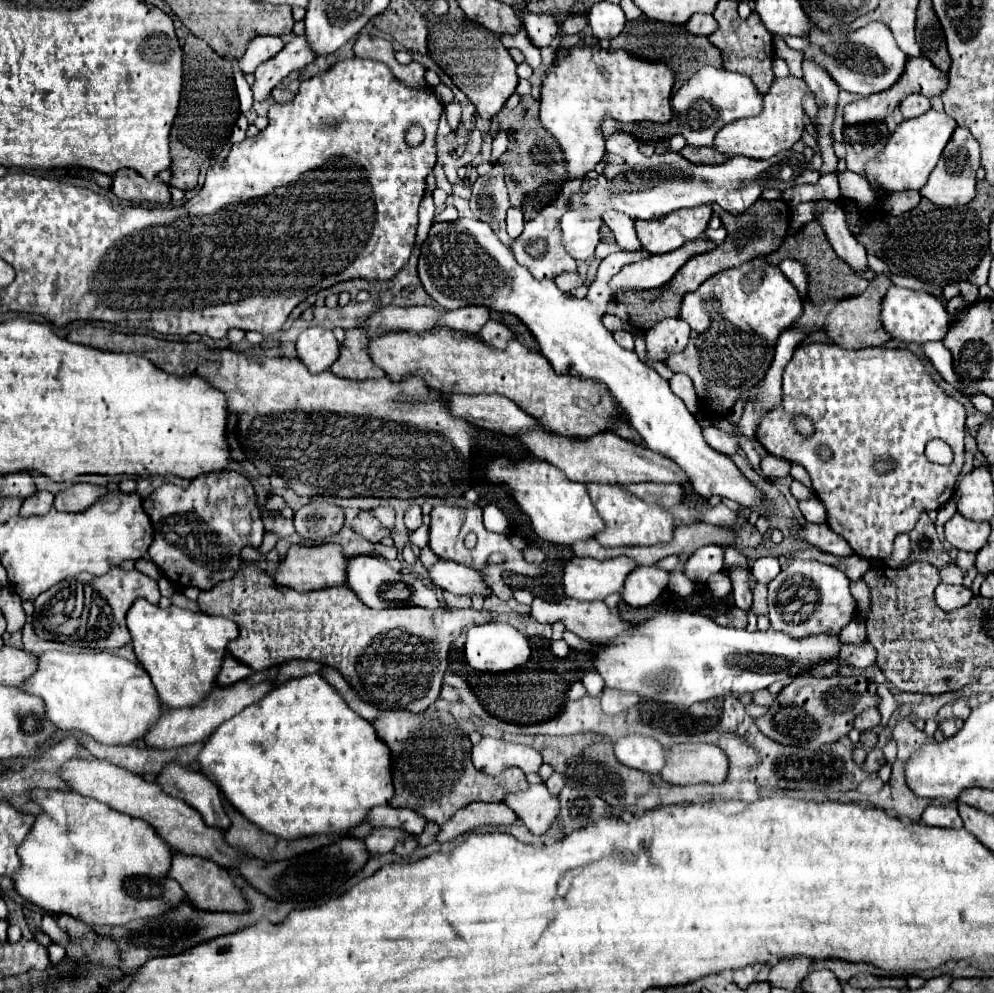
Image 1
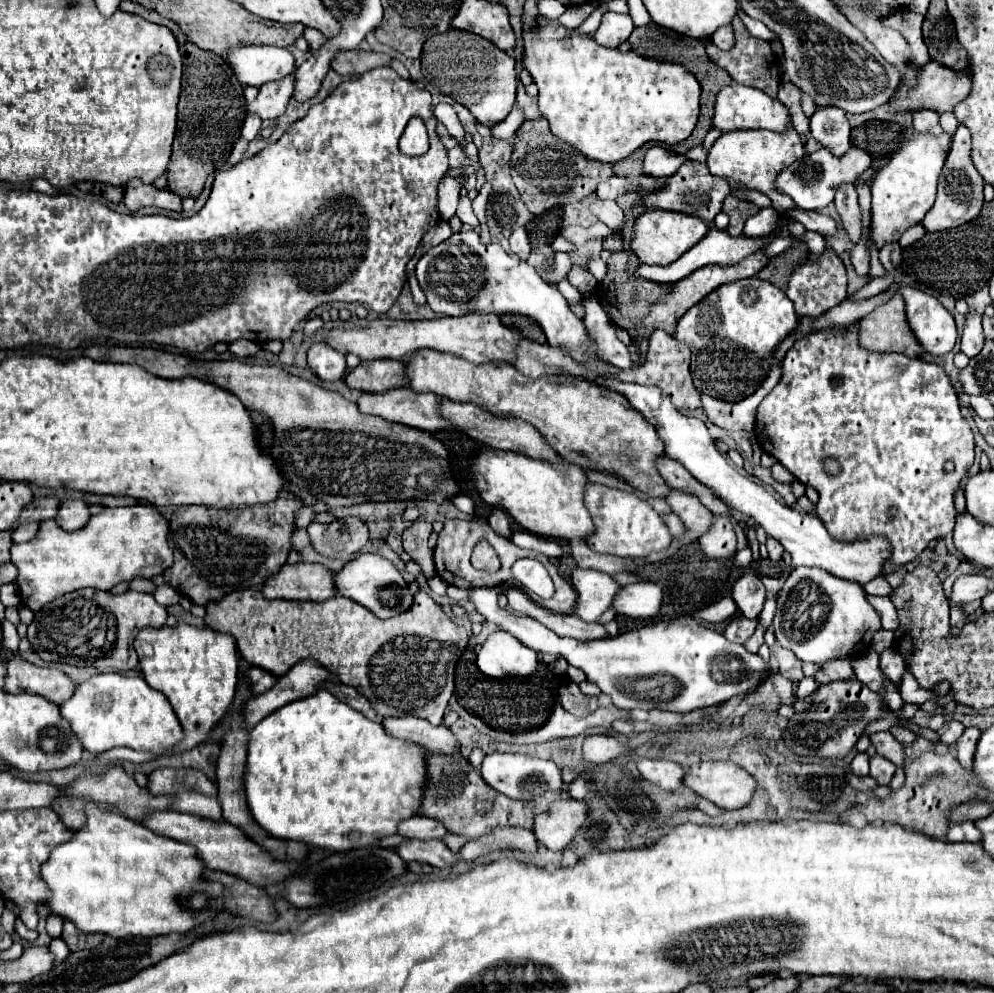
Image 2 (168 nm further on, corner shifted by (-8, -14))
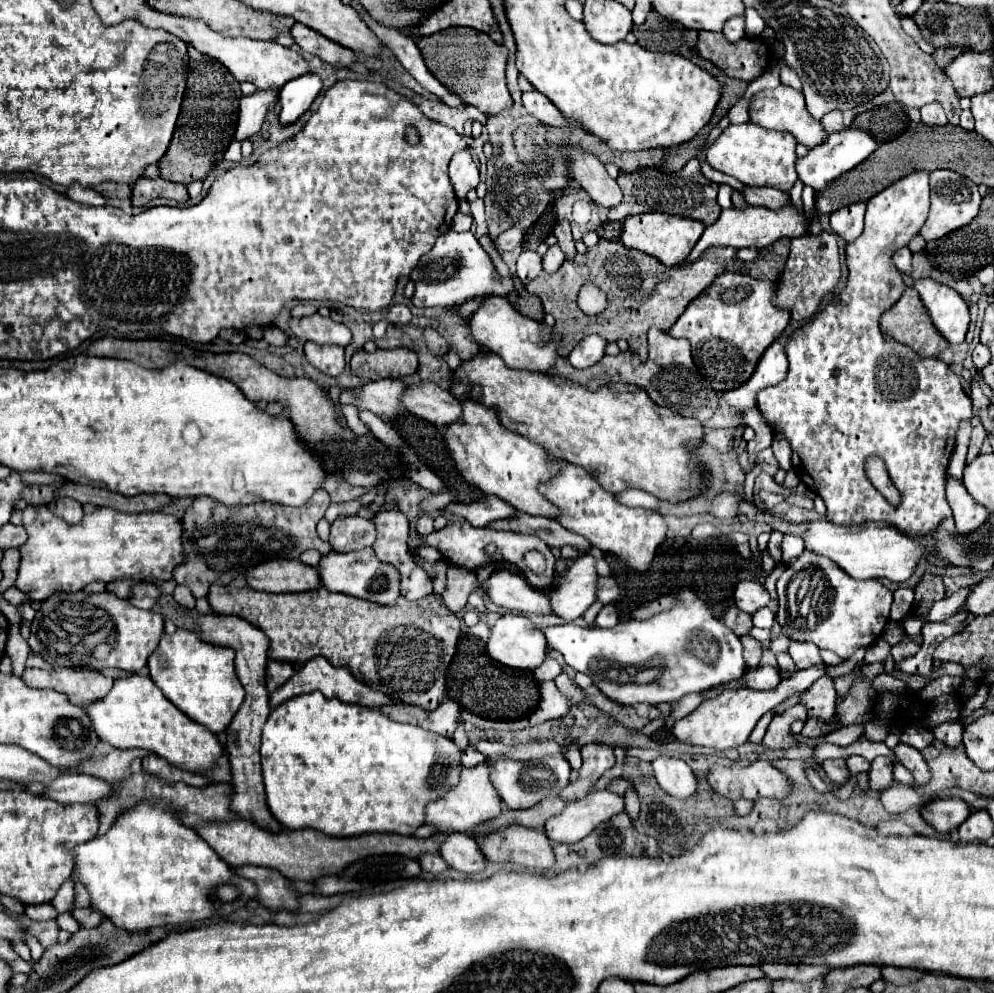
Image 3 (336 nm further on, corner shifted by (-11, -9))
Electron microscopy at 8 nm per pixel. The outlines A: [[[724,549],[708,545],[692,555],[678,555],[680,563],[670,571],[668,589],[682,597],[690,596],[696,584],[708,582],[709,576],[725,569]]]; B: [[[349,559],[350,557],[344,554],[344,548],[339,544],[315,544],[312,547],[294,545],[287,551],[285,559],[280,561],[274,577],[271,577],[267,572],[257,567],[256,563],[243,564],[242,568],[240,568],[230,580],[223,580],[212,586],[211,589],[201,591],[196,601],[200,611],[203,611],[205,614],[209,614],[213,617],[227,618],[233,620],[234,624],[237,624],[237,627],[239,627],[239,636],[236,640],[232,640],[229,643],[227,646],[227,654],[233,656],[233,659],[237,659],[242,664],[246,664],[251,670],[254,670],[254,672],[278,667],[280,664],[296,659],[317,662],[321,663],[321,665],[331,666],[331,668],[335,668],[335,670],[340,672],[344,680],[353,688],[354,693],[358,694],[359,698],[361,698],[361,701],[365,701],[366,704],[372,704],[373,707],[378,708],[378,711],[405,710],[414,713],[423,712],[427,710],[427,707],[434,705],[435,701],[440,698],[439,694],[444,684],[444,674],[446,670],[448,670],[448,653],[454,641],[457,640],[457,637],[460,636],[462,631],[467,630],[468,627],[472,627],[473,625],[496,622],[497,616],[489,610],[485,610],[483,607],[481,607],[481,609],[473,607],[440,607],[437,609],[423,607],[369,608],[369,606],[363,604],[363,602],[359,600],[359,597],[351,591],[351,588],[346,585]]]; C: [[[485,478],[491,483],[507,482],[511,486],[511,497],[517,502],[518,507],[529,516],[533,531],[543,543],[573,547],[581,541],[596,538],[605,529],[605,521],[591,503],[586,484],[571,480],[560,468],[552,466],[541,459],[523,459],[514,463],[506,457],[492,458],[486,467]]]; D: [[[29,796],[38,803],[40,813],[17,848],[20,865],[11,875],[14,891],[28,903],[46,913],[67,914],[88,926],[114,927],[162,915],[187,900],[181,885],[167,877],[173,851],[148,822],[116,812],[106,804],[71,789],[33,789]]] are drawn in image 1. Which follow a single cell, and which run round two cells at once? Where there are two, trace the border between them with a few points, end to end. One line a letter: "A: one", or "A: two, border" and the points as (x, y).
A: two, border (690, 555), (681, 567), (681, 571), (696, 583)
B: two, border (274, 577), (273, 579), (281, 585), (299, 591), (345, 585)
C: one
D: one

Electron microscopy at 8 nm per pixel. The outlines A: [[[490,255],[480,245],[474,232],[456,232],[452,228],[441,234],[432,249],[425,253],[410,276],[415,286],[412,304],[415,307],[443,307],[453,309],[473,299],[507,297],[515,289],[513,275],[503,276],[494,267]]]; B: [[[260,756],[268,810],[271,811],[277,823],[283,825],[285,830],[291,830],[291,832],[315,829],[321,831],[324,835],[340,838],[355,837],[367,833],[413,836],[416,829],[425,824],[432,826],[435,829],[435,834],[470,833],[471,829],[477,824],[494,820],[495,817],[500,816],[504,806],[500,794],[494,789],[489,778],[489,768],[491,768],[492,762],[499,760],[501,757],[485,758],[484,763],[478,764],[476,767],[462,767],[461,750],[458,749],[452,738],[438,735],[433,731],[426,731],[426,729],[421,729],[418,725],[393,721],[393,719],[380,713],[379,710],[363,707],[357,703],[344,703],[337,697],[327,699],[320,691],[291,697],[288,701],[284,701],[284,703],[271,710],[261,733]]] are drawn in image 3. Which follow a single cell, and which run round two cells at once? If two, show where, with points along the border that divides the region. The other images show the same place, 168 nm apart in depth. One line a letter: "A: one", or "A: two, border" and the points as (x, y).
A: one
B: two, border (462, 767), (457, 783), (432, 800), (424, 808), (424, 823)

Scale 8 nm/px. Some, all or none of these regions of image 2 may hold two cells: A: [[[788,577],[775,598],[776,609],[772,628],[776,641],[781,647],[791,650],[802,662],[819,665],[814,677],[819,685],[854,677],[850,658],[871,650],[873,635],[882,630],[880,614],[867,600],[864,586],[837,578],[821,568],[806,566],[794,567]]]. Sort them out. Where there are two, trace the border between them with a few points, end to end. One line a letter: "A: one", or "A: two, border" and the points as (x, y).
A: two, border (849, 659), (844, 657), (826, 659), (818, 664)

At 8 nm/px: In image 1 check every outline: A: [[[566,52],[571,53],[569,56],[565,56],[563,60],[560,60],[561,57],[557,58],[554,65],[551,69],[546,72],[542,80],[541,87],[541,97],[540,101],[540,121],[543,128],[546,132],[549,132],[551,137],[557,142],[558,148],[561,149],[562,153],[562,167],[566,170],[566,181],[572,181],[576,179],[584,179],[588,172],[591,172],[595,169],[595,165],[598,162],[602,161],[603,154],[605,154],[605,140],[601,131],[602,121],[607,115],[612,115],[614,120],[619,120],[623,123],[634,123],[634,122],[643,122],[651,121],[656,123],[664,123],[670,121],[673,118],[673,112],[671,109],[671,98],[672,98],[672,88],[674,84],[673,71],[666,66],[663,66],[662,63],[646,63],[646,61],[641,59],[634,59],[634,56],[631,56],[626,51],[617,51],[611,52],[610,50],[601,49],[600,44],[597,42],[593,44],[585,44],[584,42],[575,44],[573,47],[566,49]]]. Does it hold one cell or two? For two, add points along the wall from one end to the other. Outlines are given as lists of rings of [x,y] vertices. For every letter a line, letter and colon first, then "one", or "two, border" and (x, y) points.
A: one

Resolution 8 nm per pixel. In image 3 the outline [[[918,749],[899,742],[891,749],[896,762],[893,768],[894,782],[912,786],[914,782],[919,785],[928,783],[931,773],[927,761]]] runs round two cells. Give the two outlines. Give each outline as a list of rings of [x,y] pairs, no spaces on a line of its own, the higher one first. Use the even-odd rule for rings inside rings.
[[[901,742],[891,749],[891,754],[894,754],[896,762],[912,773],[916,784],[923,785],[928,783],[931,773],[927,761],[920,752],[918,749]]]
[[[895,762],[893,768],[894,782],[898,782],[904,785],[912,786],[915,782],[912,773],[908,769],[904,768],[900,763]]]

